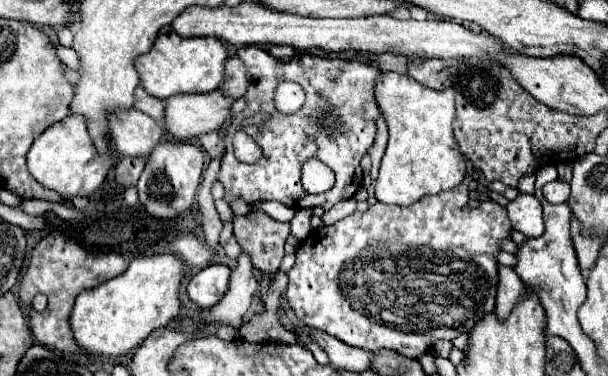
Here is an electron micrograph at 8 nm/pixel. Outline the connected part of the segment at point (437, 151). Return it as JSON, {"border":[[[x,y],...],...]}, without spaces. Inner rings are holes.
{"border":[[[382,71],[374,95],[390,131],[376,179],[376,199],[386,205],[394,203],[404,207],[424,195],[436,195],[460,185],[466,173],[466,163],[458,153],[452,135],[452,119],[456,117],[454,93],[426,89],[408,75]]]}

